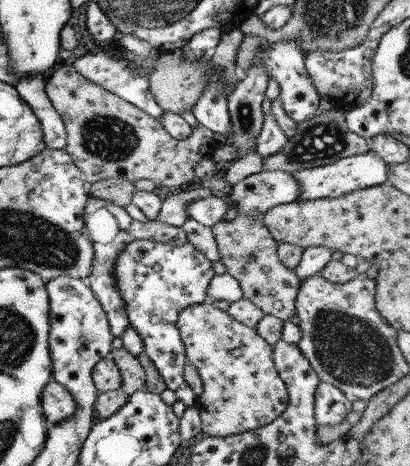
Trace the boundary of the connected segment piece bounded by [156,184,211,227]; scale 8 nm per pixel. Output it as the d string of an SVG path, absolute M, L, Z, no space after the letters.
M199 184L185 187L180 193L174 194L163 201L156 221L182 227L186 219L190 218L187 206L191 202L206 198L210 194L208 188Z

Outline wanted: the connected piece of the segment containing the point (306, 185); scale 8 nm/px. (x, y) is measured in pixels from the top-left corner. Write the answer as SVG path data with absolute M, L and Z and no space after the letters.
M370 150L370 152L363 155L346 157L323 167L304 169L291 175L300 185L298 200L335 199L360 189L375 187L387 182L387 166L380 157Z

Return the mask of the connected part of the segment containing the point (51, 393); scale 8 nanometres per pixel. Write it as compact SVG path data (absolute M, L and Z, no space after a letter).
M53 377L49 378L47 386L41 392L41 407L48 426L60 421L75 420L73 412L76 410L76 401Z

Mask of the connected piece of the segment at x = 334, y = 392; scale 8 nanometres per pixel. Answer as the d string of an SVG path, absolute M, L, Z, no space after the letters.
M320 383L315 394L315 417L318 425L335 425L345 420L353 404L332 384Z

